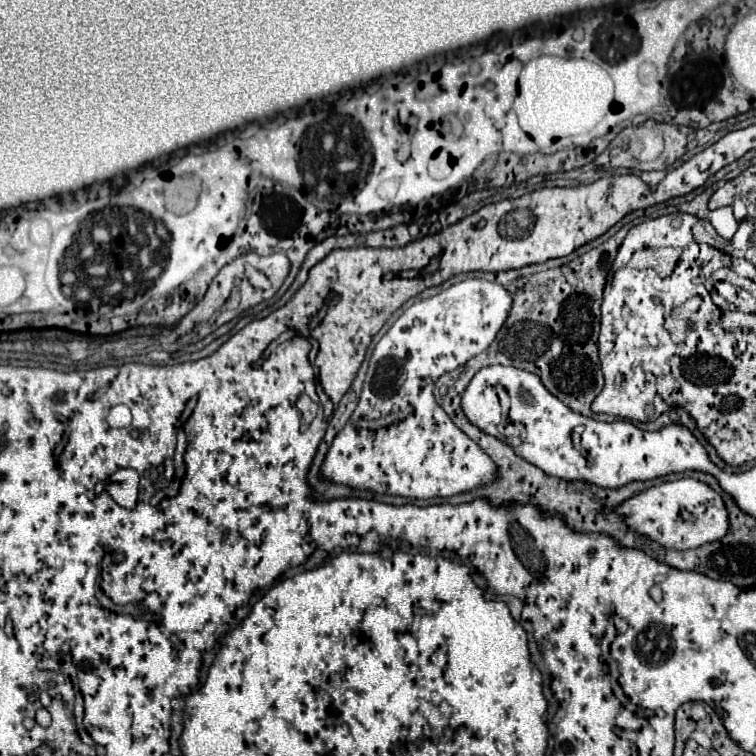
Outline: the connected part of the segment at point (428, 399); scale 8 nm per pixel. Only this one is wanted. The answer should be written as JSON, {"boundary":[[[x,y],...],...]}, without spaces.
{"boundary":[[[466,279],[406,309],[374,347],[358,407],[342,431],[334,437],[320,467],[320,477],[352,489],[414,499],[452,497],[494,483],[496,463],[480,449],[478,443],[452,423],[444,409],[436,403],[432,389],[436,377],[464,365],[468,359],[488,349],[498,329],[504,325],[510,307],[512,295],[502,285],[484,279]]]}

